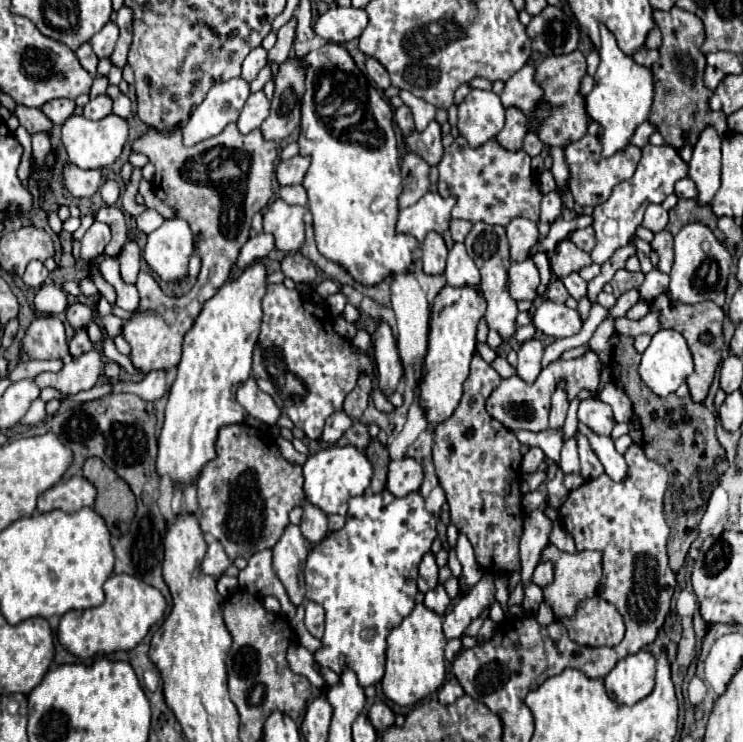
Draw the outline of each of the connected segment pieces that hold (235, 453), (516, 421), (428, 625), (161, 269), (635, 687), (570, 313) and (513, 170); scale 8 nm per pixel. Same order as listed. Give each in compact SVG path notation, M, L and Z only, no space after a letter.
M249 424L223 426L215 442L215 458L209 460L197 480L197 496L201 510L201 530L219 540L231 560L237 556L249 558L255 552L273 548L289 526L289 512L305 502L301 466L287 462L273 442L269 432L257 430Z
M587 350L583 356L573 358L573 360L555 360L547 368L541 370L539 378L533 384L523 382L519 376L501 380L501 384L493 390L491 398L487 400L487 410L489 414L499 420L505 428L509 430L547 430L547 418L549 418L549 408L551 408L551 396L557 390L559 382L565 382L565 392L567 400L571 402L575 398L575 382L581 382L583 390L595 390L599 384L599 372L601 372L601 360L595 350Z
M417 604L403 622L387 636L387 664L383 676L383 692L399 706L411 706L421 698L435 692L445 680L443 648L447 638L441 630L443 618L429 610L425 604Z
M171 218L147 236L145 260L161 280L181 282L187 276L193 250L193 232L189 224L181 218Z
M639 650L617 662L603 682L611 700L631 706L655 688L655 658L649 652Z
M545 300L533 312L533 326L541 330L545 336L565 338L577 334L583 326L583 320L577 310L567 308L565 304L555 304L551 300Z
M457 136L445 154L439 168L439 194L455 196L455 206L451 218L463 218L471 224L485 222L485 224L499 224L507 226L513 218L525 216L533 222L539 220L539 204L541 204L541 190L535 182L531 170L531 158L523 152L511 152L503 148L497 140L487 140L479 148L471 148L463 136Z

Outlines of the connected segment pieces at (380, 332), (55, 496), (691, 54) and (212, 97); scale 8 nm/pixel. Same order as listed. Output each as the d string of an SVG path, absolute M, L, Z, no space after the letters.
M379 322L375 330L373 350L375 350L377 378L379 378L381 392L385 396L391 396L397 390L397 384L403 376L403 366L399 362L399 352L397 352L391 328L385 322Z
M77 474L65 482L55 484L51 490L45 490L37 500L37 512L49 512L55 508L75 512L83 506L93 506L95 496L97 488L87 478Z
M677 6L671 10L655 10L653 18L663 34L663 44L659 48L661 58L653 64L653 86L655 86L655 98L651 104L649 120L655 122L659 132L663 134L665 142L681 148L683 146L683 132L691 132L691 144L695 144L699 132L713 124L721 136L727 132L727 122L723 112L711 112L707 110L707 102L711 98L711 90L703 84L703 70L705 70L705 54L701 52L701 44L705 40L703 22Z
M241 76L215 84L183 126L183 144L193 146L201 140L221 134L229 122L239 118L247 98L249 82Z

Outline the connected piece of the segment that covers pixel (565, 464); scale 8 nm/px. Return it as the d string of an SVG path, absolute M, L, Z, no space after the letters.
M571 438L571 440L567 440L567 442L563 444L559 464L561 464L561 470L563 470L565 474L575 474L575 472L579 472L579 454L577 454L575 438Z

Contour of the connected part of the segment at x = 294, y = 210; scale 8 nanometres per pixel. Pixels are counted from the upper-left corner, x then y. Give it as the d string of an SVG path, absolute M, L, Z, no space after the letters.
M277 198L269 204L267 212L263 214L265 232L275 236L275 246L283 252L295 252L301 248L305 240L303 232L303 214L307 212L305 206L291 206L285 200Z

